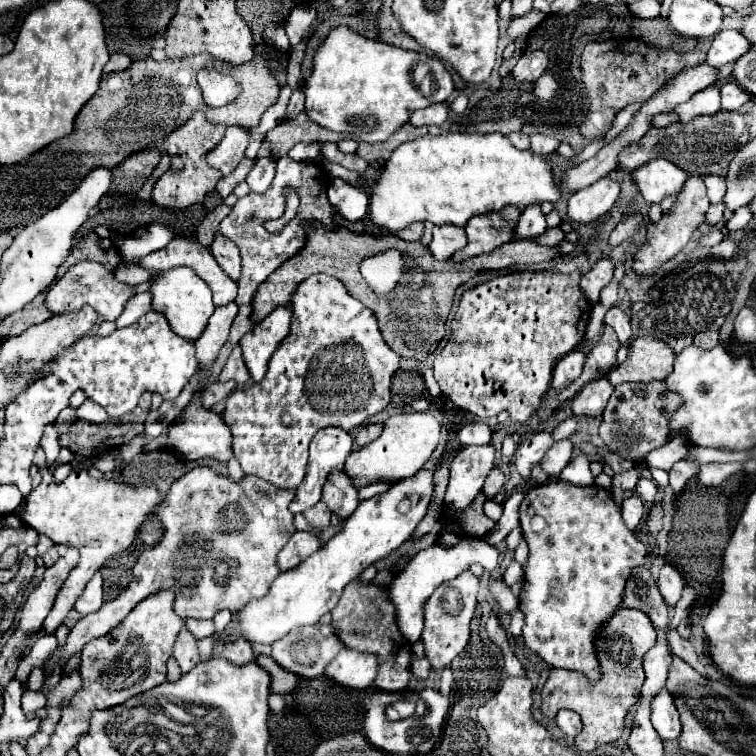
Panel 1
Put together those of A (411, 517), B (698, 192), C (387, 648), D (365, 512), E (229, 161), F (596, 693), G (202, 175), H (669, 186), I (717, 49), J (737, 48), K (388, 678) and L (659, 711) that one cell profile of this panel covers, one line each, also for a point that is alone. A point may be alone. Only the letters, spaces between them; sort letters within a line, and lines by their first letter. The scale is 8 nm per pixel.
A D
B
C K
E
F
G
H
I J
L

